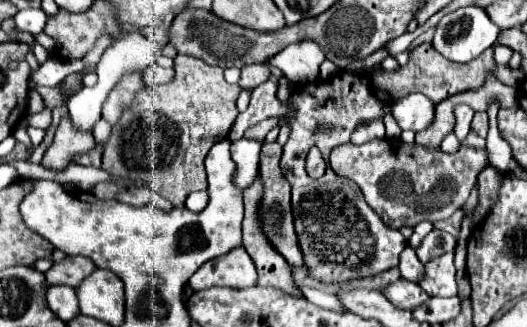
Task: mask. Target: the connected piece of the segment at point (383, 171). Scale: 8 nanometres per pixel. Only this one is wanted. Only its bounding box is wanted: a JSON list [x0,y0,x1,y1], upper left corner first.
[331,140,489,228]

